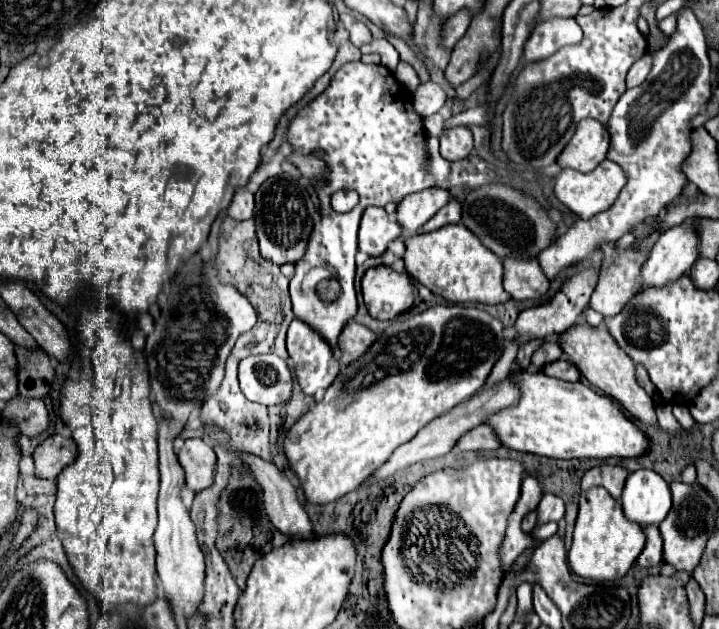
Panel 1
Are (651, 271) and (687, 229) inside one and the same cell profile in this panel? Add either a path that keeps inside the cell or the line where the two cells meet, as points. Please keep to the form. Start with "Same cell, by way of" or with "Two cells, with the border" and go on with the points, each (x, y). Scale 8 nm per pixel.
Same cell, by way of (653, 263), (663, 265)

